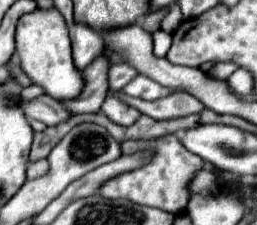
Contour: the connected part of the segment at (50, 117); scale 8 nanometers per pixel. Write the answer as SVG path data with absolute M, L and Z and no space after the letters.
M46 94L32 102L22 102L22 98L18 98L18 104L24 108L26 116L36 118L36 120L44 122L46 126L58 126L58 124L66 122L68 118L72 118L72 114L66 110L66 106L62 102L48 98Z

